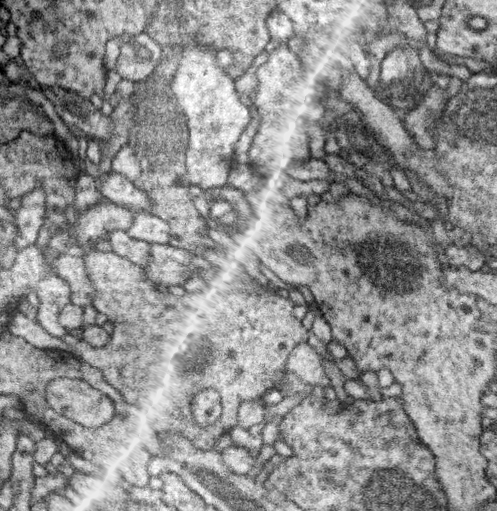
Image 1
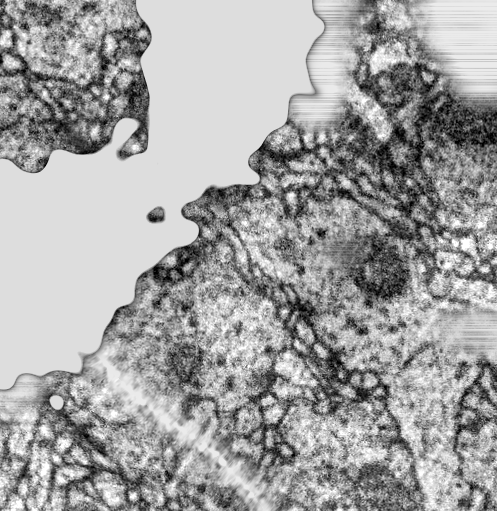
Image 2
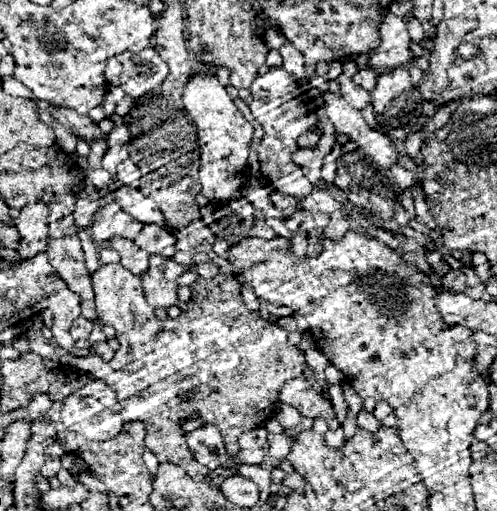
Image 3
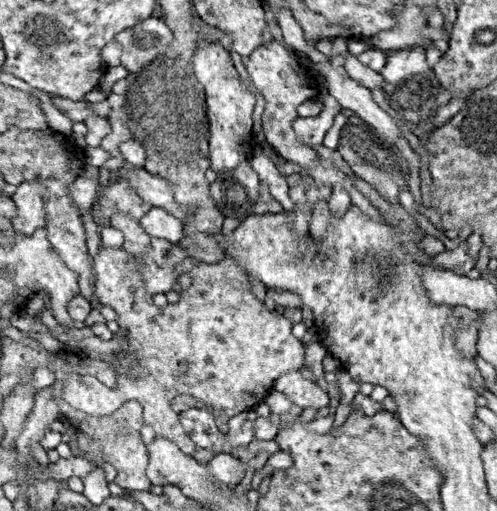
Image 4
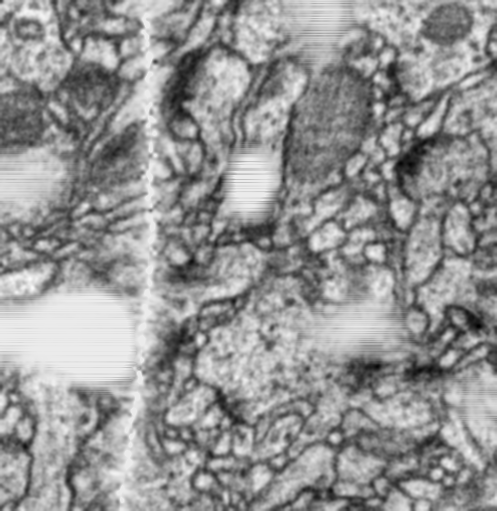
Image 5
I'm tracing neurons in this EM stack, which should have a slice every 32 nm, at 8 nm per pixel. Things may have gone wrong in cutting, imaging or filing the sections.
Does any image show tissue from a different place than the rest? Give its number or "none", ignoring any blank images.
none

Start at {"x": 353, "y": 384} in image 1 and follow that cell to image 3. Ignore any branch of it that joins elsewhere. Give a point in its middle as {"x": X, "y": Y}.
{"x": 367, "y": 421}

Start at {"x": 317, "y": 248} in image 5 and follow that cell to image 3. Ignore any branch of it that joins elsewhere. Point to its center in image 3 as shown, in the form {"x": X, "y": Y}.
{"x": 157, "y": 241}

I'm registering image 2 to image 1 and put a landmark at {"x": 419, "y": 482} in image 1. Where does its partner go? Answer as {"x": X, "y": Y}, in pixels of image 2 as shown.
{"x": 398, "y": 479}

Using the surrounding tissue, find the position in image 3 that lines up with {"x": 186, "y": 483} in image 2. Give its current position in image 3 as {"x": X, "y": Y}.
{"x": 171, "y": 493}

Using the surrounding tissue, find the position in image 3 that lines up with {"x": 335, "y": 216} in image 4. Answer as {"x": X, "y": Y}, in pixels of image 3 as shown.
{"x": 332, "y": 244}

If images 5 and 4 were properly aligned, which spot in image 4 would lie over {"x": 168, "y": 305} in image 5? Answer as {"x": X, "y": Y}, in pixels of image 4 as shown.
{"x": 327, "y": 291}

